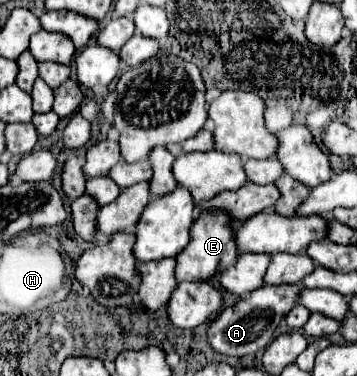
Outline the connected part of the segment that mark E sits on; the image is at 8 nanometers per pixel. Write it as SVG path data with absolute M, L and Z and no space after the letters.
M224 209L202 211L202 215L194 221L190 231L190 245L178 255L176 259L176 279L178 281L208 281L220 271L234 265L238 259L238 245L236 245L236 231L238 221L234 221Z

